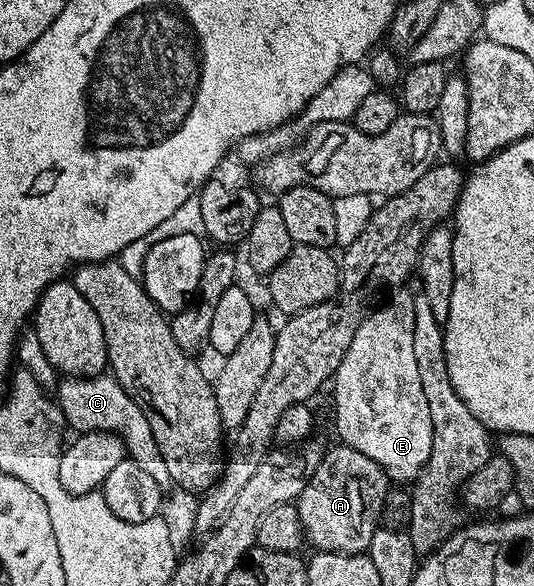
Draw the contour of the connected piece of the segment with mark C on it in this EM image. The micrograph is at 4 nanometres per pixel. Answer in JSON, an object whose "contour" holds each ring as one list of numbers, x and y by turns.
{"contour":[[113,375,83,376,66,378,57,385,56,403,62,411,62,419,78,432,115,432,122,436,122,444,127,448,129,459,141,466,156,482,163,486,171,483,168,466,164,466,164,458,160,458,160,446,156,446,156,438,152,438,152,426,148,426,148,418,144,418,144,410,128,398,128,394]]}

